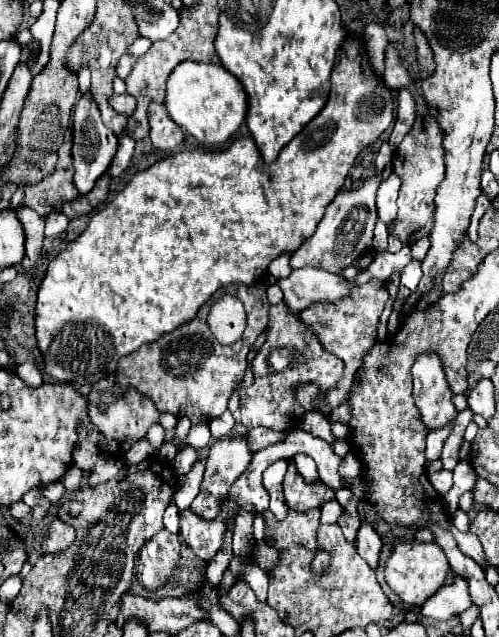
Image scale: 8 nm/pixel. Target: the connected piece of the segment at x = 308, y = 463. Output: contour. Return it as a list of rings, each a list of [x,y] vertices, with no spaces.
[[[297,454],[297,456],[293,458],[293,462],[295,462],[295,466],[297,466],[299,474],[305,478],[305,482],[313,482],[313,480],[317,480],[317,478],[319,478],[319,476],[317,476],[315,460],[313,460],[313,458],[309,458],[307,454]]]

